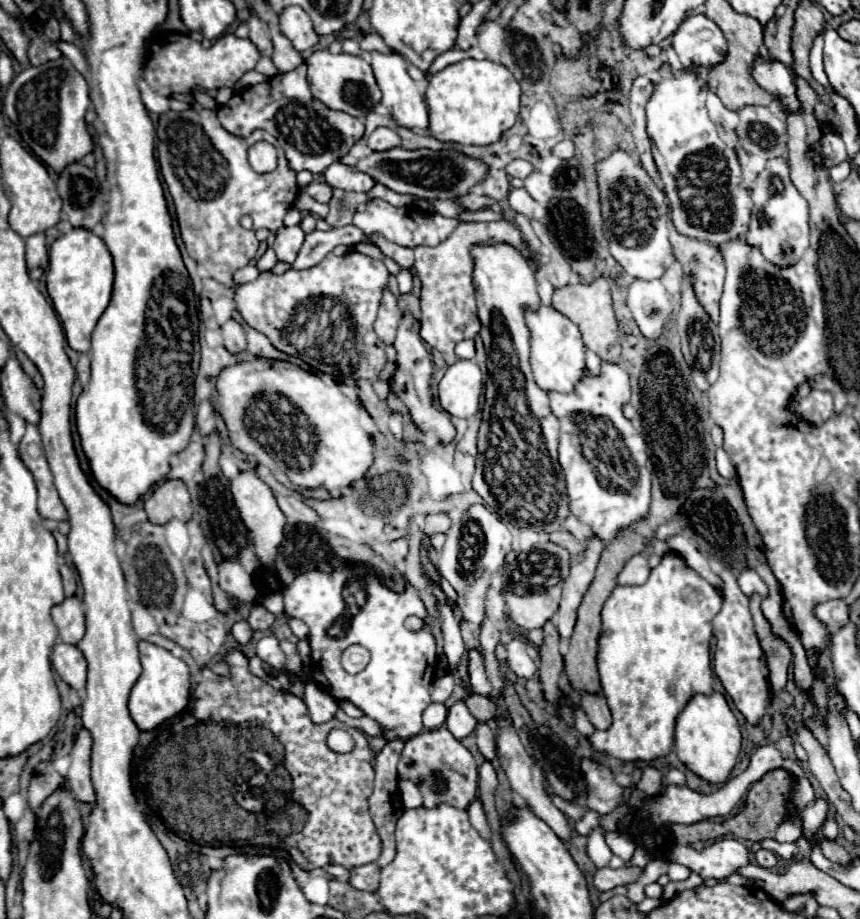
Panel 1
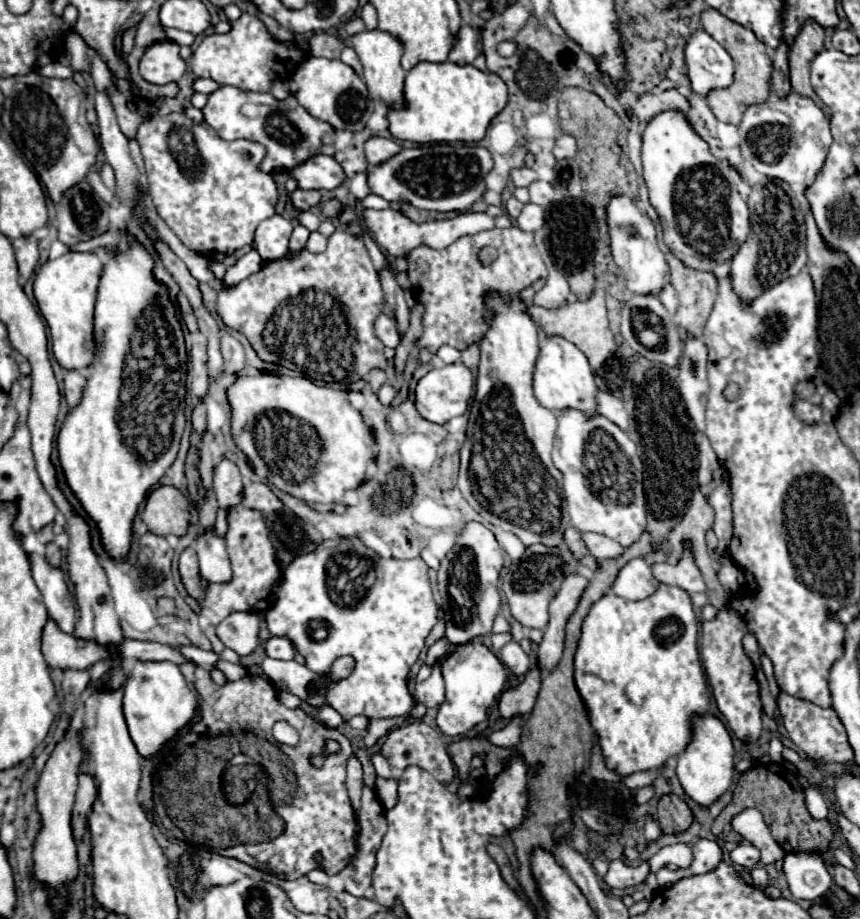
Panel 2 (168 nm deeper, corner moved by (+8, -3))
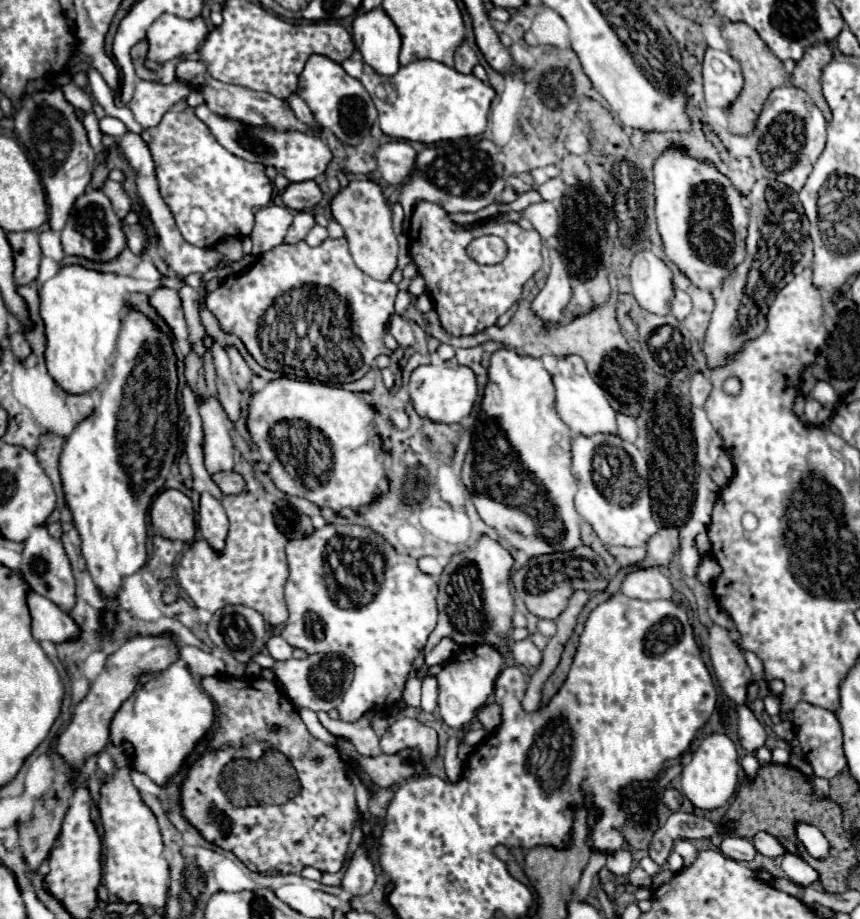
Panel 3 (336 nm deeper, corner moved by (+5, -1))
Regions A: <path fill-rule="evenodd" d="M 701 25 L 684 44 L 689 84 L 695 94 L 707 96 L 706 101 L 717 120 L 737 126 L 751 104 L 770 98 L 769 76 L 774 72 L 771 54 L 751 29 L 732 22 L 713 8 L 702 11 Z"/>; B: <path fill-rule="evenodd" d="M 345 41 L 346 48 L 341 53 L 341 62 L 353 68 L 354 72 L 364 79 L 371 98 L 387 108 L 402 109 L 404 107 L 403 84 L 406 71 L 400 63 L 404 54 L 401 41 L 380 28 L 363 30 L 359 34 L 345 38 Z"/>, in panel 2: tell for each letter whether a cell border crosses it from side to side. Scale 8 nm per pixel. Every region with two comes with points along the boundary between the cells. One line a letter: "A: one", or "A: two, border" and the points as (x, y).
A: two, border (701, 29), (724, 49), (733, 62), (733, 80), (726, 87), (713, 89), (707, 96)
B: two, border (346, 45), (348, 44), (358, 55), (362, 76)

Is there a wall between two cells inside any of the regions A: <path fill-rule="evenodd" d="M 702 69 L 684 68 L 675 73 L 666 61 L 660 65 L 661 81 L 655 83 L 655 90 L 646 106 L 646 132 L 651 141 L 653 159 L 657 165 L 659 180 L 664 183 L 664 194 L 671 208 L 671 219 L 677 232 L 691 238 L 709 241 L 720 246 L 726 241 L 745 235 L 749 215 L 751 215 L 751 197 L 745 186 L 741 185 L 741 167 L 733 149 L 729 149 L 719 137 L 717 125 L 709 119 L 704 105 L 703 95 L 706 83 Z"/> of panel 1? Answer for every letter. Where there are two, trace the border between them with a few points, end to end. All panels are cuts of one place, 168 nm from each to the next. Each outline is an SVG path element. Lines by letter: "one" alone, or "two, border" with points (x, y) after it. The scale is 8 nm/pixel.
A: one

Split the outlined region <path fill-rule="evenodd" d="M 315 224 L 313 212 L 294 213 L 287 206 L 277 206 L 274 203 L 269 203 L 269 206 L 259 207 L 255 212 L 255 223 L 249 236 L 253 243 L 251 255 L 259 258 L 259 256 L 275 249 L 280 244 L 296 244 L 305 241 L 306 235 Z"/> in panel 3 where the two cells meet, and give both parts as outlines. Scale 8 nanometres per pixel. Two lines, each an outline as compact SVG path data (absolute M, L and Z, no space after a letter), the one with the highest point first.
M269 203L269 206L259 207L255 212L255 223L249 236L253 243L251 255L259 258L283 244L293 219L294 211L287 206Z
M303 211L300 213L294 213L294 219L292 226L288 229L286 234L285 244L296 244L301 241L305 241L306 235L315 226L313 212Z

